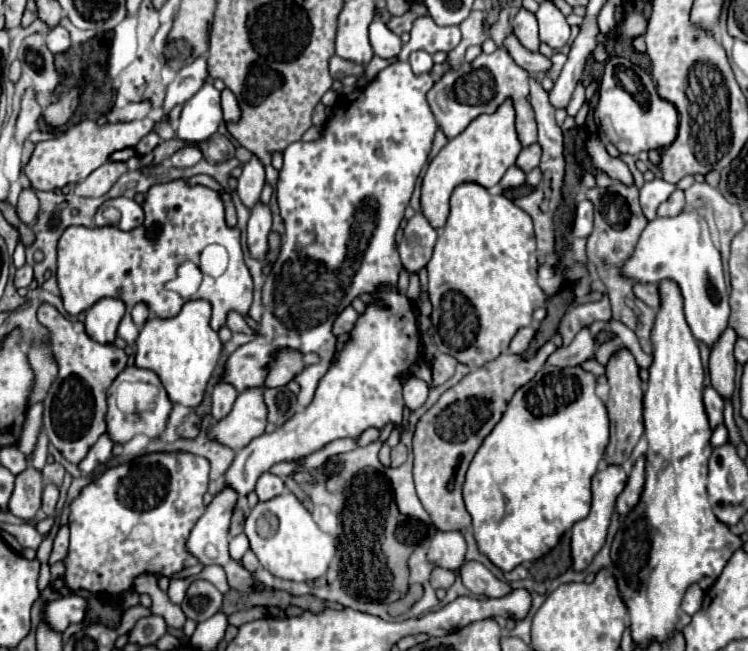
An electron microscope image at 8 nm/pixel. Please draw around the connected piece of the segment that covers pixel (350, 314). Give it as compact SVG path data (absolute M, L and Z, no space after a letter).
M346 307L346 309L338 315L338 319L336 319L336 323L334 323L334 335L350 333L350 331L354 329L356 317L358 317L358 313L356 313L352 307Z

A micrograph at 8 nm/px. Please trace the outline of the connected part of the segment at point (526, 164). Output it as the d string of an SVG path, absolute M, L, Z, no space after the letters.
M534 143L534 145L530 145L530 147L524 147L524 149L520 151L518 159L516 159L516 165L518 165L524 173L528 173L528 171L532 171L534 167L538 167L538 163L540 163L540 153L542 153L542 149L540 149L538 143Z

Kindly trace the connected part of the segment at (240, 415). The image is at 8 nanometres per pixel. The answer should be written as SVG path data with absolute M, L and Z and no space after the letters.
M264 385L240 391L230 415L212 425L210 437L232 449L244 447L254 437L260 437L268 427L268 409L264 405L262 393Z

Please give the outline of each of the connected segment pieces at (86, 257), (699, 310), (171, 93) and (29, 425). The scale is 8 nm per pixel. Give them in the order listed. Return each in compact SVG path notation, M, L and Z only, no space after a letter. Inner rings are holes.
M184 179L172 183L154 185L144 203L144 225L122 231L118 227L68 227L58 243L58 289L64 301L64 309L70 315L88 311L100 297L116 297L132 309L136 303L146 301L156 317L174 317L188 301L176 291L168 291L164 285L178 275L178 265L184 261L198 261L202 249L210 243L224 245L230 255L228 269L210 276L202 273L202 285L190 299L208 299L212 303L212 329L218 331L226 323L228 311L248 313L252 303L252 277L242 259L240 231L232 229L224 221L224 203L220 195L204 185L188 187ZM160 225L162 233L156 241L146 237L146 229Z
M682 211L676 217L656 217L650 221L638 239L632 257L620 265L620 275L638 283L660 283L662 279L674 279L682 289L686 321L694 337L710 349L728 327L730 305L720 251L710 239L708 221L696 211Z
M198 57L194 63L180 69L178 75L174 77L174 81L166 89L166 99L164 99L164 105L162 105L162 111L164 111L162 121L168 121L168 113L176 105L186 103L204 85L206 77L208 77L208 69L206 69L204 57Z
M36 403L26 413L24 431L22 431L22 437L18 441L18 449L26 455L26 459L30 459L30 455L32 455L32 451L36 447L36 441L38 441L40 429L42 429L42 411L44 411L44 405Z

